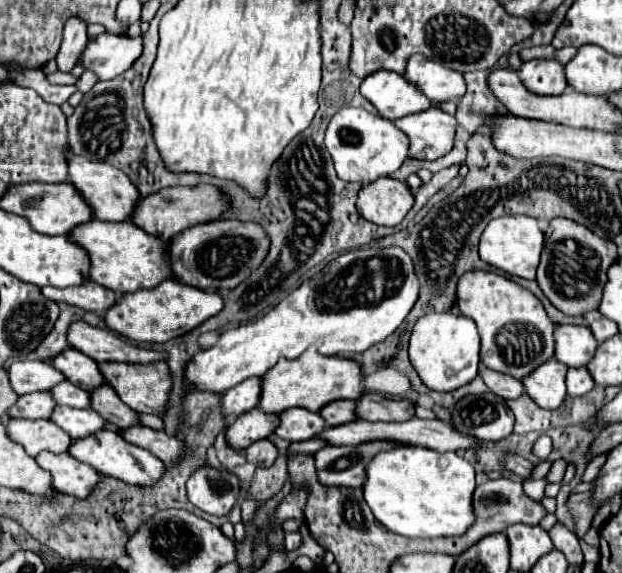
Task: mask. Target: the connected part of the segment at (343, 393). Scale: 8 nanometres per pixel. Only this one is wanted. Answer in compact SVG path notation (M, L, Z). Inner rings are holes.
M306 351L294 361L282 359L262 377L262 397L258 409L266 413L282 413L292 407L304 407L308 411L318 413L332 401L338 399L360 399L364 391L364 373L362 365L352 359L342 357L324 357L316 351Z

